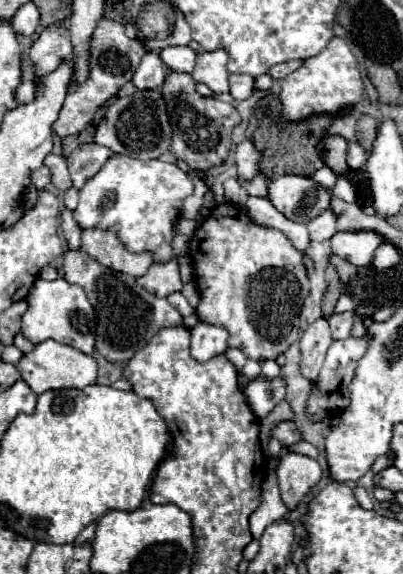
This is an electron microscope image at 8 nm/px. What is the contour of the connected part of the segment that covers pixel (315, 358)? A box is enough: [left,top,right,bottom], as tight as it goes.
[300,317,332,381]

